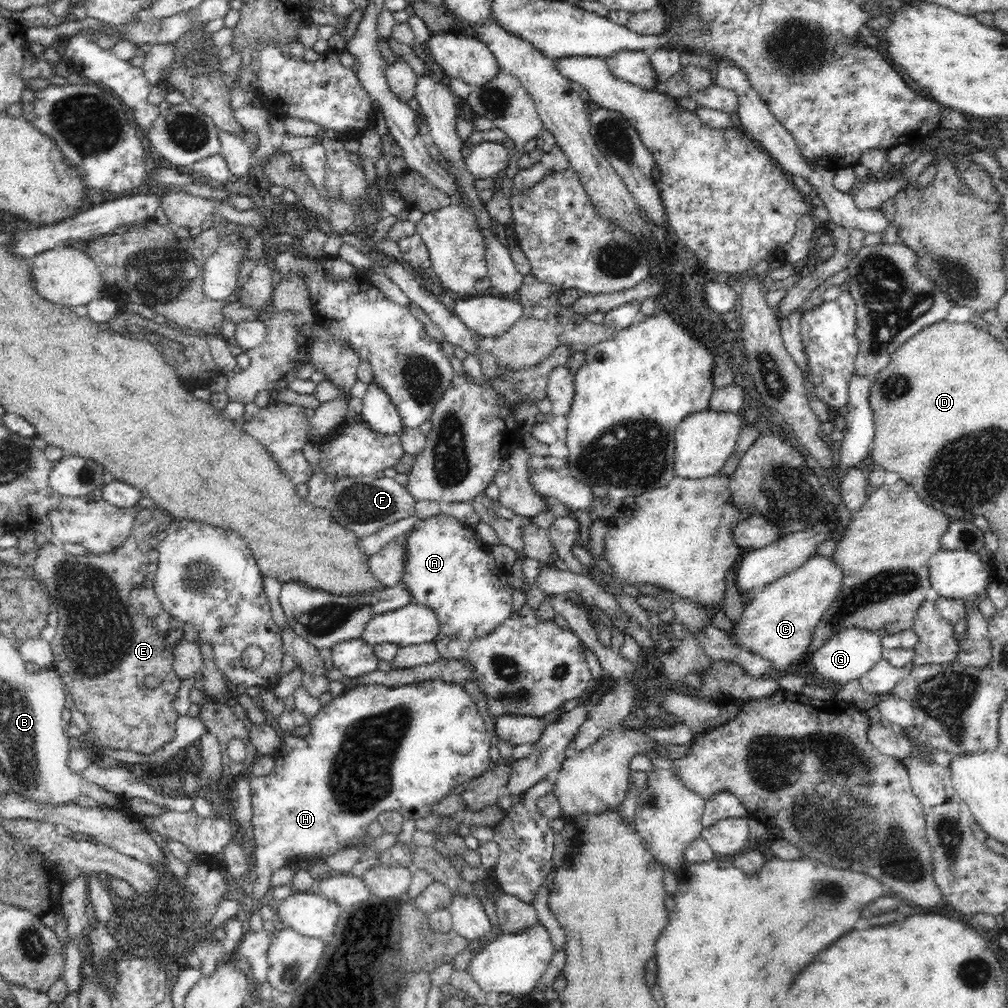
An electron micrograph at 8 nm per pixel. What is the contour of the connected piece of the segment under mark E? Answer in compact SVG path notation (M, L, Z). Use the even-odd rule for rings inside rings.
M156 505L151 509L142 507L138 512L135 520L135 525L133 531L130 532L130 536L123 542L122 546L116 548L116 550L110 550L104 554L86 554L82 555L71 555L66 554L66 551L63 549L62 544L59 544L57 541L51 540L39 548L39 556L36 558L33 566L30 567L30 572L34 578L36 578L48 592L48 594L54 599L56 603L56 612L59 615L58 624L56 626L56 634L52 641L50 642L51 651L53 652L53 663L51 664L52 668L60 675L64 686L70 688L73 694L73 700L75 701L74 708L82 712L85 716L88 724L90 725L91 730L94 731L96 740L102 746L105 746L110 749L118 750L132 750L132 752L147 755L156 752L159 748L162 748L164 744L168 744L175 735L175 724L179 714L171 706L172 700L175 699L176 694L180 688L181 679L178 678L178 675L174 672L173 669L173 649L169 647L168 642L166 641L166 632L160 631L154 623L154 619L140 615L130 604L130 592L134 588L144 586L144 576L146 576L146 566L150 564L148 559L148 552L150 549L155 547L153 536L155 536L162 527L162 522L170 524L173 520L173 516L165 511L162 507ZM144 676L158 676L162 680L162 686L158 690L148 690L144 686Z

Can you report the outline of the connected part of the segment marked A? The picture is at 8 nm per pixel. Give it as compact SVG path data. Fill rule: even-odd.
M431 514L423 521L417 521L416 526L409 530L409 536L405 542L407 542L405 550L408 550L408 557L405 558L407 561L401 582L410 592L412 604L429 607L438 615L438 626L441 626L441 630L433 638L435 643L444 635L468 639L490 634L495 627L513 614L511 603L514 589L508 585L509 568L501 569L496 564L489 547L478 543L471 527L460 523L452 516Z

